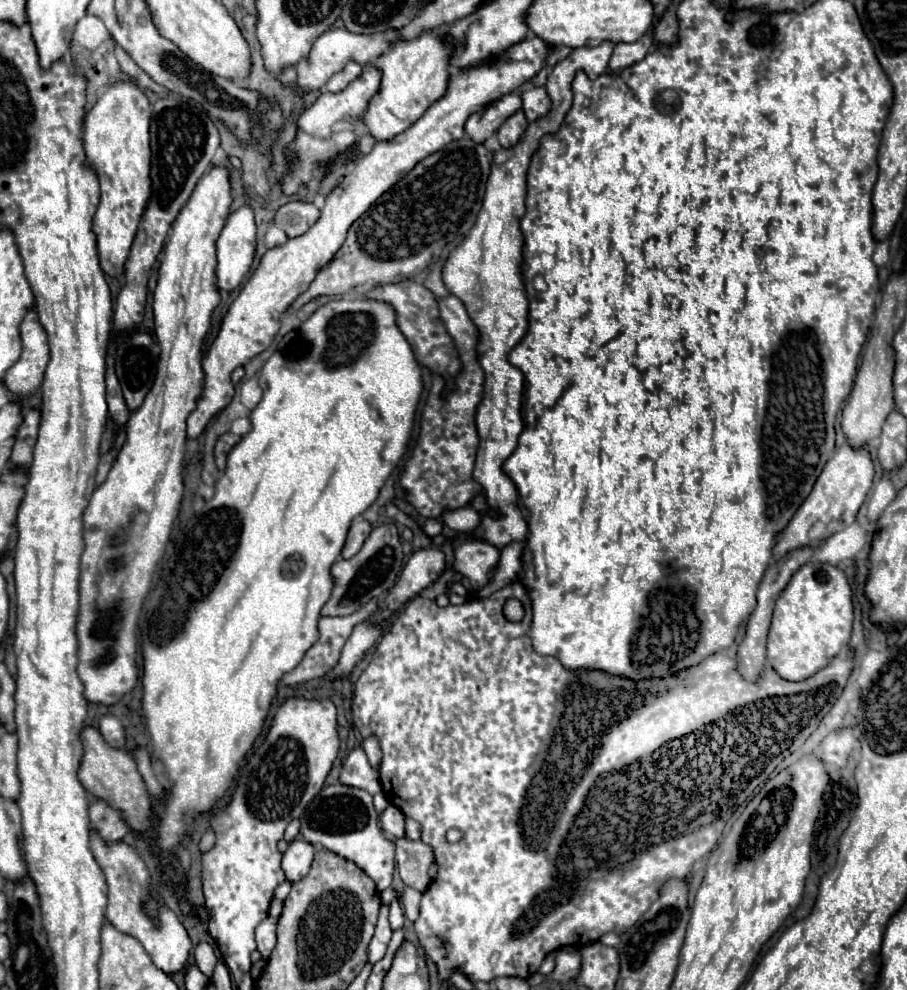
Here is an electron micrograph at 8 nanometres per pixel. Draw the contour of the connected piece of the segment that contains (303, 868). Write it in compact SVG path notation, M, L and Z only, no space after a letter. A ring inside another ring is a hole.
M293 840L287 848L287 852L283 854L283 870L289 882L301 880L311 866L315 854L315 846L305 842L305 840Z

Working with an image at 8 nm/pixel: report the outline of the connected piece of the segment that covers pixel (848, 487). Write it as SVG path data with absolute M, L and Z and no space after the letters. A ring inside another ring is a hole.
M843 444L835 450L835 454L829 458L829 462L825 464L821 476L817 478L811 494L807 496L807 500L799 506L799 512L793 516L791 524L779 534L779 542L773 550L773 556L783 556L783 552L787 552L787 548L795 548L795 544L811 544L817 546L823 538L843 530L845 526L849 526L861 504L867 498L867 492L873 484L873 476L875 476L875 466L871 460L871 454L865 446L861 448L853 448L851 444ZM813 526L823 526L825 528L825 536L809 536L809 530Z

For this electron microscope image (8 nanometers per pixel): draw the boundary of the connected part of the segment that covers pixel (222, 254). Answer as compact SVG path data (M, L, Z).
M243 206L239 210L235 210L229 218L225 228L219 234L217 240L217 286L219 290L231 292L235 290L245 274L249 272L251 264L253 264L253 256L255 256L255 220L253 220L253 210L249 206Z

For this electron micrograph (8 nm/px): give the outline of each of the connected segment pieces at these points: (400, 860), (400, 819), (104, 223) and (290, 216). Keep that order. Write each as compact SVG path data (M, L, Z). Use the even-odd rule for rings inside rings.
M399 838L397 842L397 868L405 886L411 886L423 892L429 884L425 884L425 874L431 864L435 864L433 848L421 840L413 842L407 838Z
M389 804L383 812L381 812L381 828L385 834L389 836L403 836L403 828L405 828L405 816L403 812L399 812L399 808L395 808L393 804Z
M133 82L109 86L85 118L85 166L97 174L101 184L101 204L93 220L93 230L97 234L101 268L111 278L121 278L125 274L123 266L137 236L139 220L151 198L149 118L151 104L143 90L139 90Z
M295 200L295 202L283 204L277 210L275 224L281 230L285 230L289 238L293 238L293 236L301 236L303 232L307 232L307 228L311 228L311 224L315 224L317 218L319 218L319 210L311 202Z

